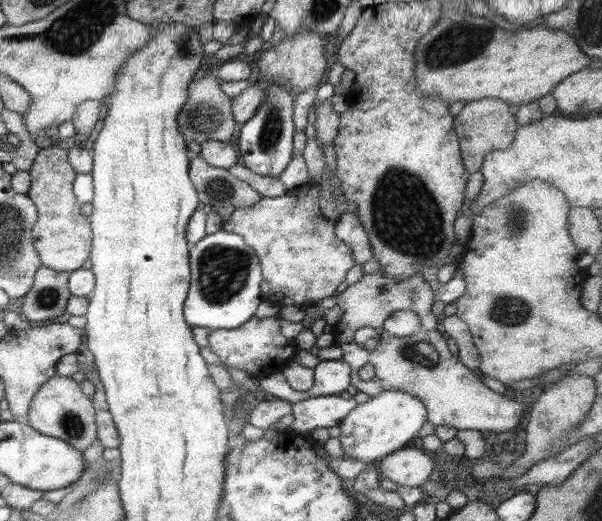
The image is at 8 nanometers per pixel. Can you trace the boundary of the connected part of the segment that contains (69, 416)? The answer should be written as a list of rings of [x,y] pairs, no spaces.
[[[54,376],[43,383],[29,402],[25,421],[41,435],[61,439],[80,452],[96,440],[92,400],[83,395],[79,384],[71,378]]]

